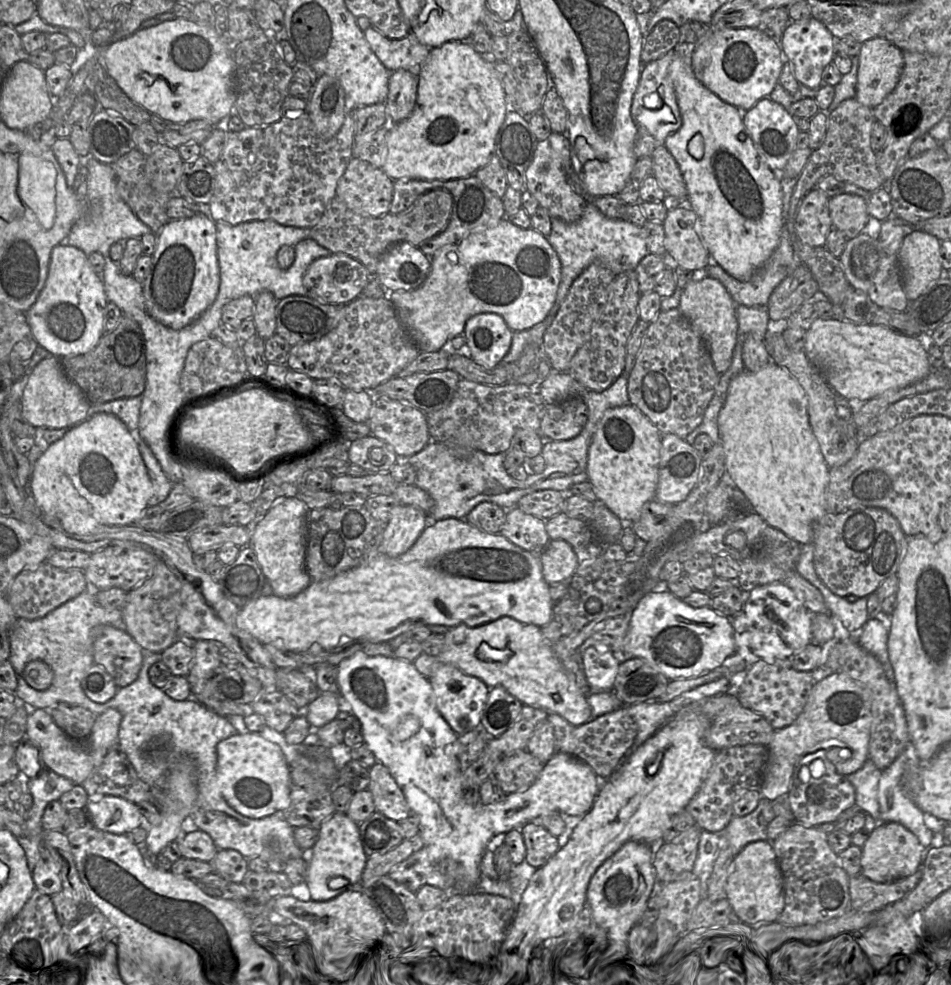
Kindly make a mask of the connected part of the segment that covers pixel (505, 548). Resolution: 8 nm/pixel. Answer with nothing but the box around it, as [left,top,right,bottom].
[237,518,556,652]

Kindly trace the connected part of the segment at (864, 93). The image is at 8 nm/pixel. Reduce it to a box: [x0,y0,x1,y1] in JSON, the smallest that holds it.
[855,37,903,109]

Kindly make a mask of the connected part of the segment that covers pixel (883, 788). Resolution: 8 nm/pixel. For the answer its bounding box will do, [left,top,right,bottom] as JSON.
[878,745,933,849]

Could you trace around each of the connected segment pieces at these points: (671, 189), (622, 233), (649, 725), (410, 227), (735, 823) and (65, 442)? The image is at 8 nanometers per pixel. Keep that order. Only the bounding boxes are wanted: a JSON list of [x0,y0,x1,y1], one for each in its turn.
[[650,145,687,201],[500,203,650,364],[624,677,730,755],[310,189,452,276],[719,797,775,856],[29,412,152,535]]

